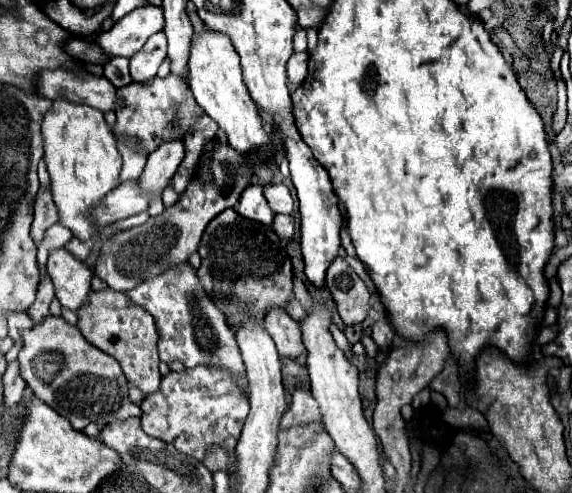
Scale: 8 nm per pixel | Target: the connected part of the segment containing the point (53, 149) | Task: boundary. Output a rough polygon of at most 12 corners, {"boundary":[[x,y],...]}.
{"boundary":[[53,102],[45,164],[59,222],[79,240],[119,186],[121,154],[103,112]]}

